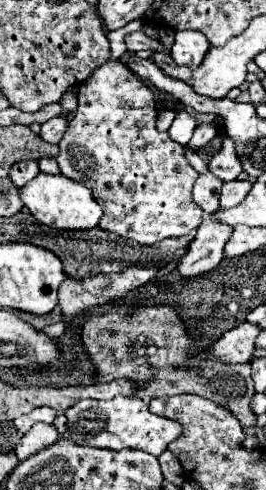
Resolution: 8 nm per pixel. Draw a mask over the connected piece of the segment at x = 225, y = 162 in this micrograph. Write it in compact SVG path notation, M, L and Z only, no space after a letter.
M227 136L223 138L221 150L209 162L209 170L223 182L229 182L241 176L243 166L239 166L239 158L235 158L235 142L231 142L231 138Z

